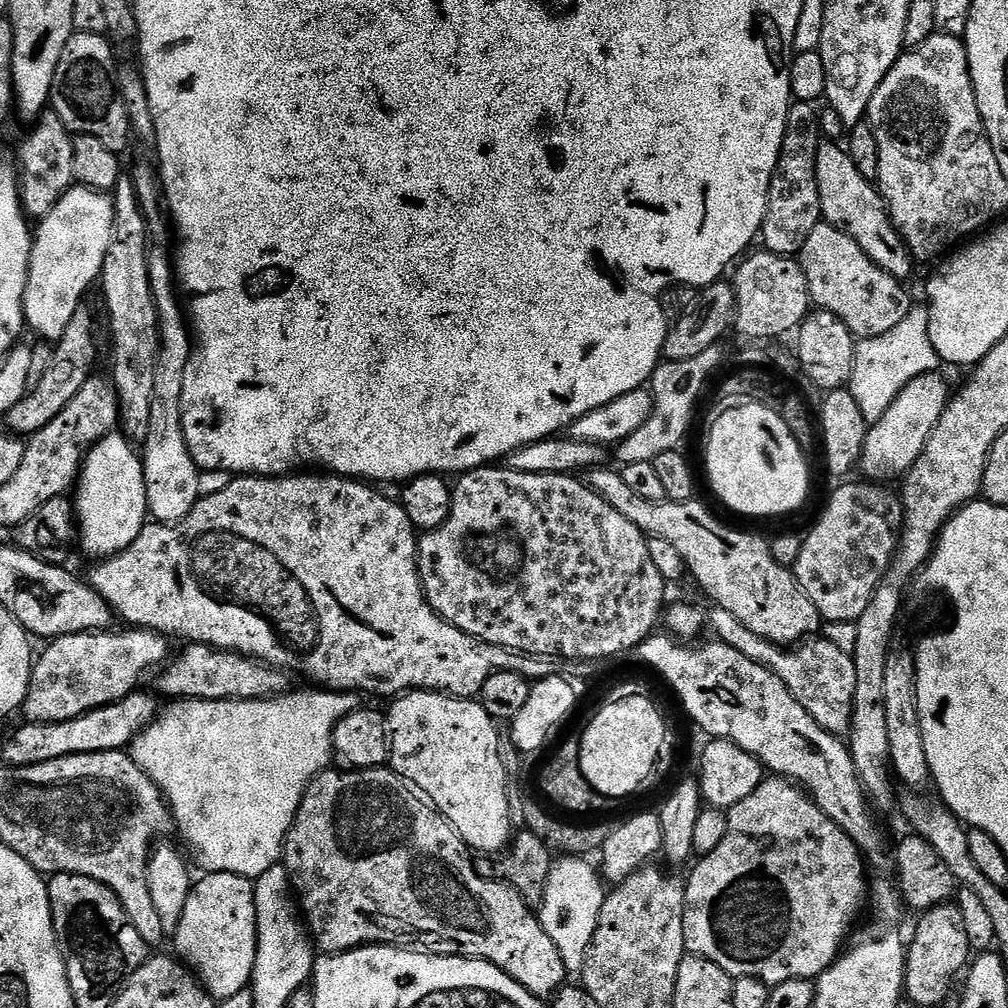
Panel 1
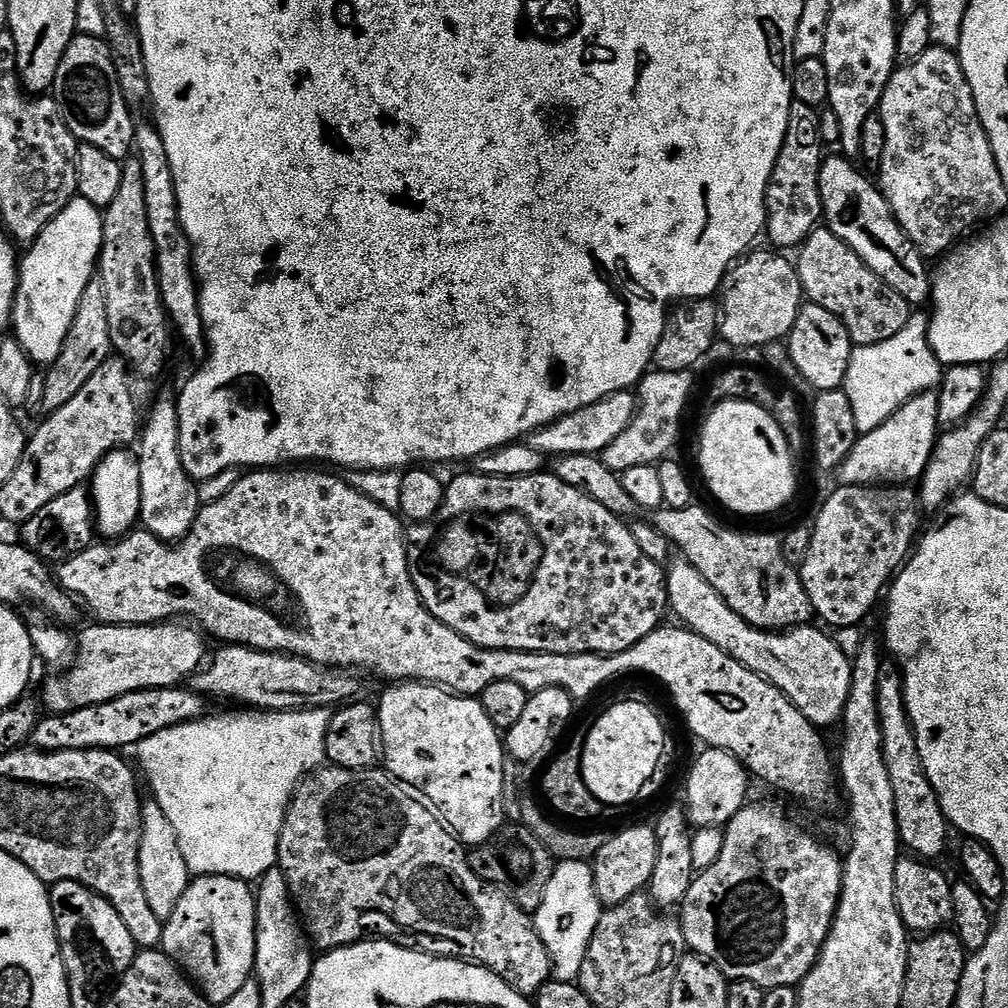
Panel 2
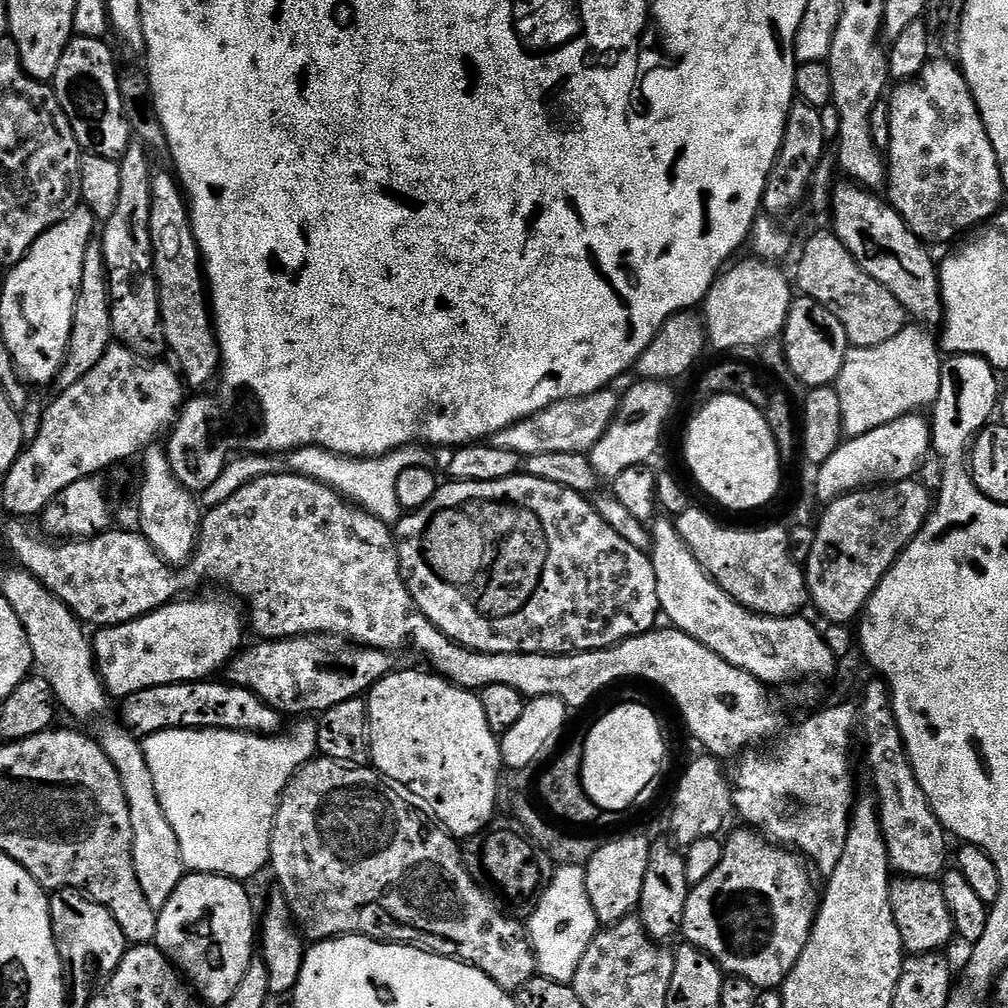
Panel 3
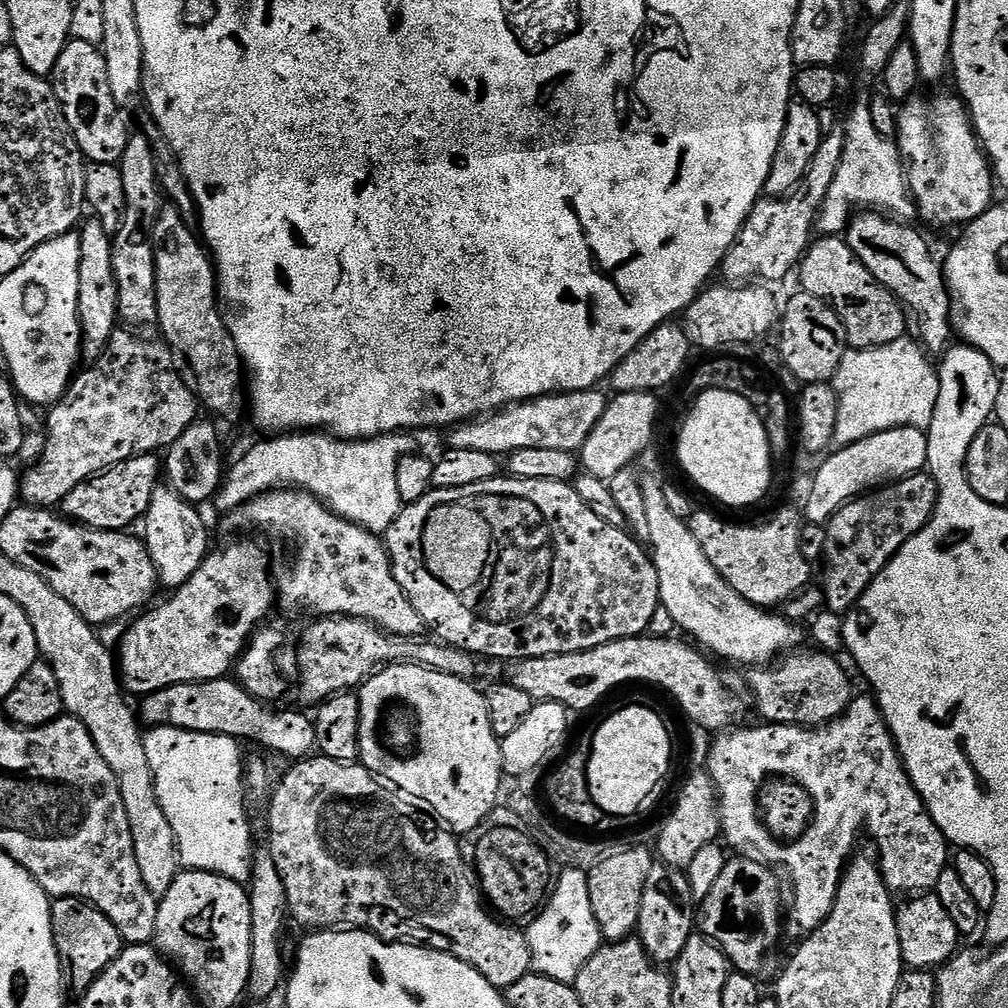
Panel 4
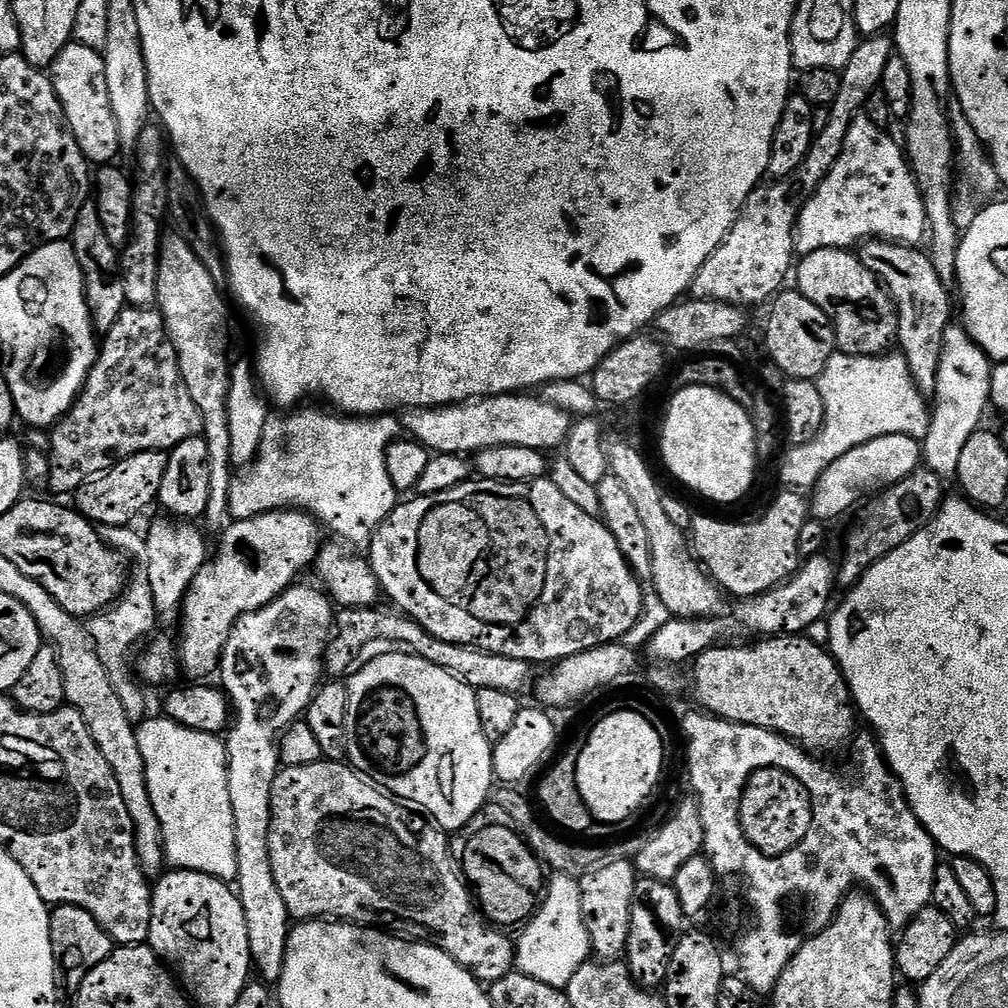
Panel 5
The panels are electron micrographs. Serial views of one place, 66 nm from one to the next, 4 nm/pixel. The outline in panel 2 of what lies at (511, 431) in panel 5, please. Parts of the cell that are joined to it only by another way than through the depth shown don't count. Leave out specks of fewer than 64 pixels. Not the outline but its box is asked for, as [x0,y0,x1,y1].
[527,391,638,458]

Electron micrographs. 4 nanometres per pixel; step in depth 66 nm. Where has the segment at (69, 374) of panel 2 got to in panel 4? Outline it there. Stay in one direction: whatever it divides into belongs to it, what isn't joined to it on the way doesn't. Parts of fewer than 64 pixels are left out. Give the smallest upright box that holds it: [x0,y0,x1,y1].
[78,218,118,361]

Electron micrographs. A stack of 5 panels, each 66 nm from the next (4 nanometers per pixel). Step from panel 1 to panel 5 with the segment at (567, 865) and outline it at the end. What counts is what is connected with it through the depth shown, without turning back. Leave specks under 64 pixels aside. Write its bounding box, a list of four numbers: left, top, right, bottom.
[515,875,593,989]

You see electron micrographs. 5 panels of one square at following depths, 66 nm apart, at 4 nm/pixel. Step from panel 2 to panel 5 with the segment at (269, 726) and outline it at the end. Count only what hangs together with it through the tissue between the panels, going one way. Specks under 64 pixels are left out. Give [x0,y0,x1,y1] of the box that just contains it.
[136,718,238,882]

